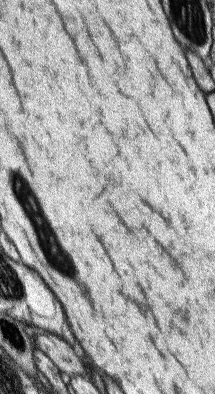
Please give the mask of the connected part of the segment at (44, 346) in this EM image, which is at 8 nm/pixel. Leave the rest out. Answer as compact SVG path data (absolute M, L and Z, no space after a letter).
M32 327L32 333L34 333L34 339L32 339L34 349L42 351L58 367L58 371L68 375L74 375L74 373L88 375L84 361L76 357L76 349L68 345L62 337L46 333L46 331L38 331L34 327Z

